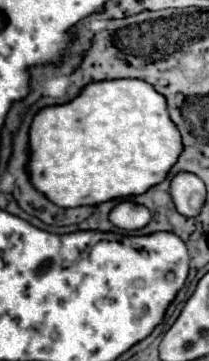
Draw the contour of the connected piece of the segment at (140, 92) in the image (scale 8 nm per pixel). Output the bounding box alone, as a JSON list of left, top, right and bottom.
[28,79,182,207]

